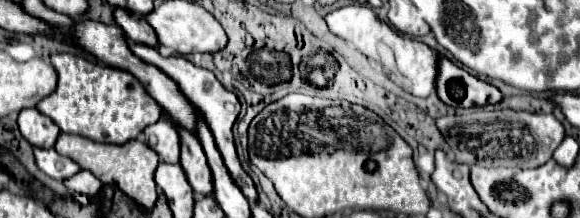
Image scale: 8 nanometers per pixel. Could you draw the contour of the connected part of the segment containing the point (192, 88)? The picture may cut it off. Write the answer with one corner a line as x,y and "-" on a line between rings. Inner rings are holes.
129,42
129,44
131,44
131,50
133,50
135,56
139,56
139,58
141,58
143,62
147,62
147,64
157,66
161,72
165,72
173,82
177,82
177,86
179,86
179,90
185,94
185,98
189,98
189,102
199,108
199,112
203,114
205,122
209,124
209,128
211,128
211,132
213,132
213,136
215,136
215,144
217,144
217,148
219,148
219,152
221,152
221,156
223,156
223,160
225,160
225,166
227,166
231,178
235,180
235,184
241,188
241,192
243,192
249,200
257,200
257,190
255,190
255,186
253,186
253,180
247,176
247,172
245,172
245,170
241,168
241,164
239,164
239,158
237,158
237,152
235,152
235,142
233,142
233,132
231,132
233,122
237,120
237,114
239,114
239,100
237,100
237,96
235,96
231,90
223,88
221,82
215,78
213,72
191,64
191,62
185,60
183,56
169,56
169,58
163,58
155,48
141,46
141,44
133,44
133,42

